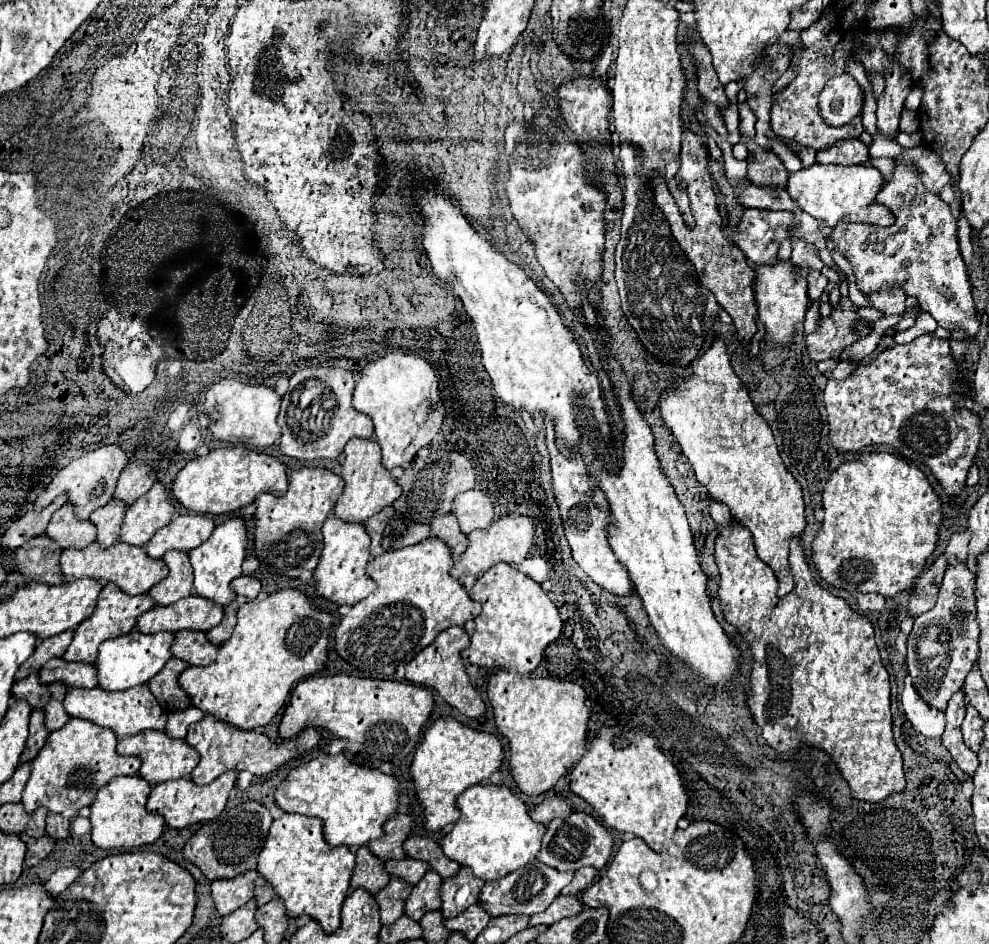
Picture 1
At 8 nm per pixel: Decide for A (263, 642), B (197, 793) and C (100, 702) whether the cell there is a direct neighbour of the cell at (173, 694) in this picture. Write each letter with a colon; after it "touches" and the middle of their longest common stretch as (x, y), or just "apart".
A: touches (183, 688)
B: apart
C: touches (157, 699)

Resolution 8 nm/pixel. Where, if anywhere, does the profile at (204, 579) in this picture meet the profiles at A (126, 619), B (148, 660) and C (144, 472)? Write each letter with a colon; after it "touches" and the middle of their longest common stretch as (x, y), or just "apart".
A: apart
B: apart
C: apart

